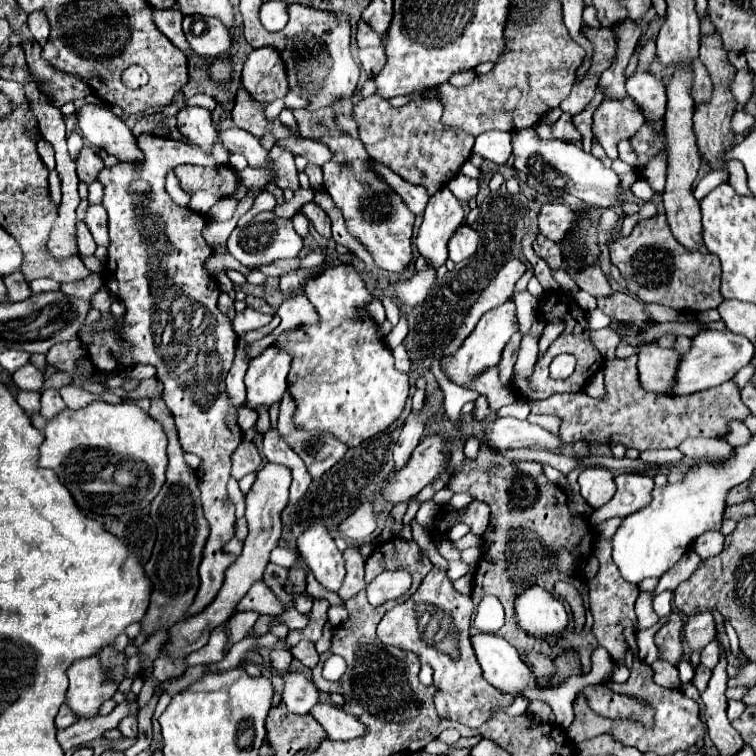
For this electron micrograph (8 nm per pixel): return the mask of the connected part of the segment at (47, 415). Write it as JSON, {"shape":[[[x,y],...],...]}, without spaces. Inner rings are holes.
{"shape":[[[42,391],[40,403],[42,403],[40,415],[42,415],[46,421],[50,421],[52,417],[56,417],[60,411],[66,409],[66,403],[62,401],[62,397],[60,397],[58,391]]]}

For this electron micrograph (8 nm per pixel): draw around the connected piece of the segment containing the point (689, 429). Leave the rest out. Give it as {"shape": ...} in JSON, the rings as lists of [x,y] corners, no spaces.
{"shape":[[[636,355],[628,359],[610,359],[604,363],[606,397],[592,399],[584,391],[556,393],[544,401],[532,401],[530,409],[538,415],[558,415],[562,419],[562,439],[576,443],[580,439],[596,443],[622,443],[638,451],[678,447],[688,437],[718,437],[728,431],[732,419],[746,419],[748,407],[740,401],[740,389],[728,381],[716,389],[696,395],[664,395],[646,391],[638,379]]]}

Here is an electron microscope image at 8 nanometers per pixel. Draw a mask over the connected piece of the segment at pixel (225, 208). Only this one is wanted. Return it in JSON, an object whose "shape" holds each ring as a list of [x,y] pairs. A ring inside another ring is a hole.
{"shape":[[[226,197],[226,199],[222,199],[220,203],[216,203],[216,205],[206,213],[206,217],[208,217],[210,221],[230,221],[234,209],[236,209],[236,201],[234,201],[232,197]]]}

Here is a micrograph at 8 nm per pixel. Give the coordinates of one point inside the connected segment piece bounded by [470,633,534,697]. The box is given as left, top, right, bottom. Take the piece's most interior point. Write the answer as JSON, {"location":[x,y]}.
{"location":[503,668]}

